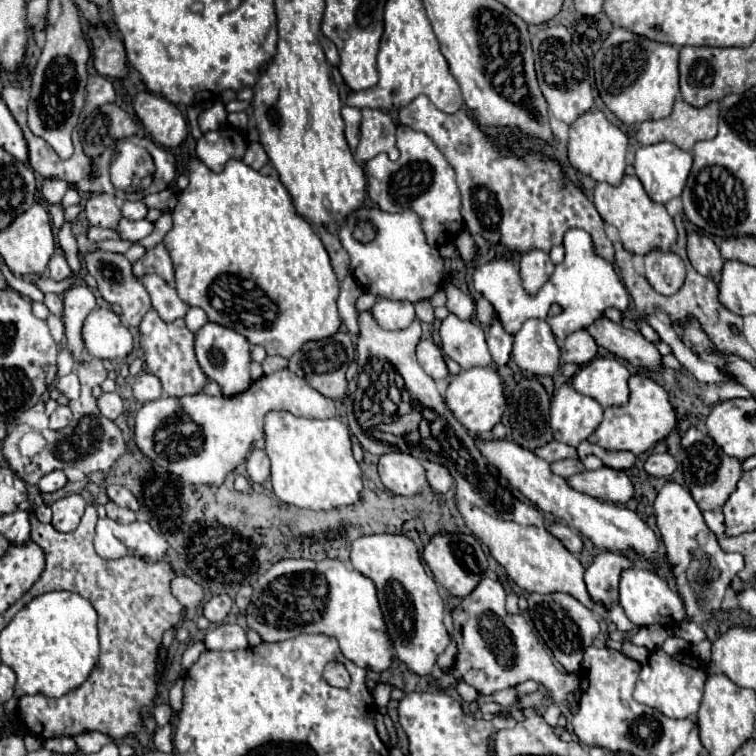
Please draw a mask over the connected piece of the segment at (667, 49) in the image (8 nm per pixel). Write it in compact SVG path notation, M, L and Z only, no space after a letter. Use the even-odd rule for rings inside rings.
M615 27L595 53L595 85L615 117L627 125L649 119L663 119L671 113L679 93L679 49L643 39L623 27Z

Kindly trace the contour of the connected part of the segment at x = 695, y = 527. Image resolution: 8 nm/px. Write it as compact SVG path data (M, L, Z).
M667 481L659 491L653 507L661 539L667 549L667 561L673 567L673 579L677 583L679 595L683 597L685 611L695 623L709 621L713 609L719 609L731 579L743 569L743 557L739 553L725 553L719 547L715 535L703 521L701 509L683 485Z

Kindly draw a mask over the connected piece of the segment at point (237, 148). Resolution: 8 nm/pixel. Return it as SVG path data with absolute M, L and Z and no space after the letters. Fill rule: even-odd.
M221 131L205 133L203 135L203 145L197 145L197 157L211 169L211 171L221 171L229 159L241 159L245 155L247 141L243 133L235 131L235 141Z

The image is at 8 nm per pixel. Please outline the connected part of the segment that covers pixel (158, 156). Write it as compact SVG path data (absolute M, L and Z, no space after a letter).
M133 139L133 141L139 147L149 151L149 155L153 157L155 167L157 167L153 185L149 187L149 193L157 193L157 191L167 189L175 181L175 159L173 159L173 155L167 149L163 149L157 143L153 143L151 139Z

